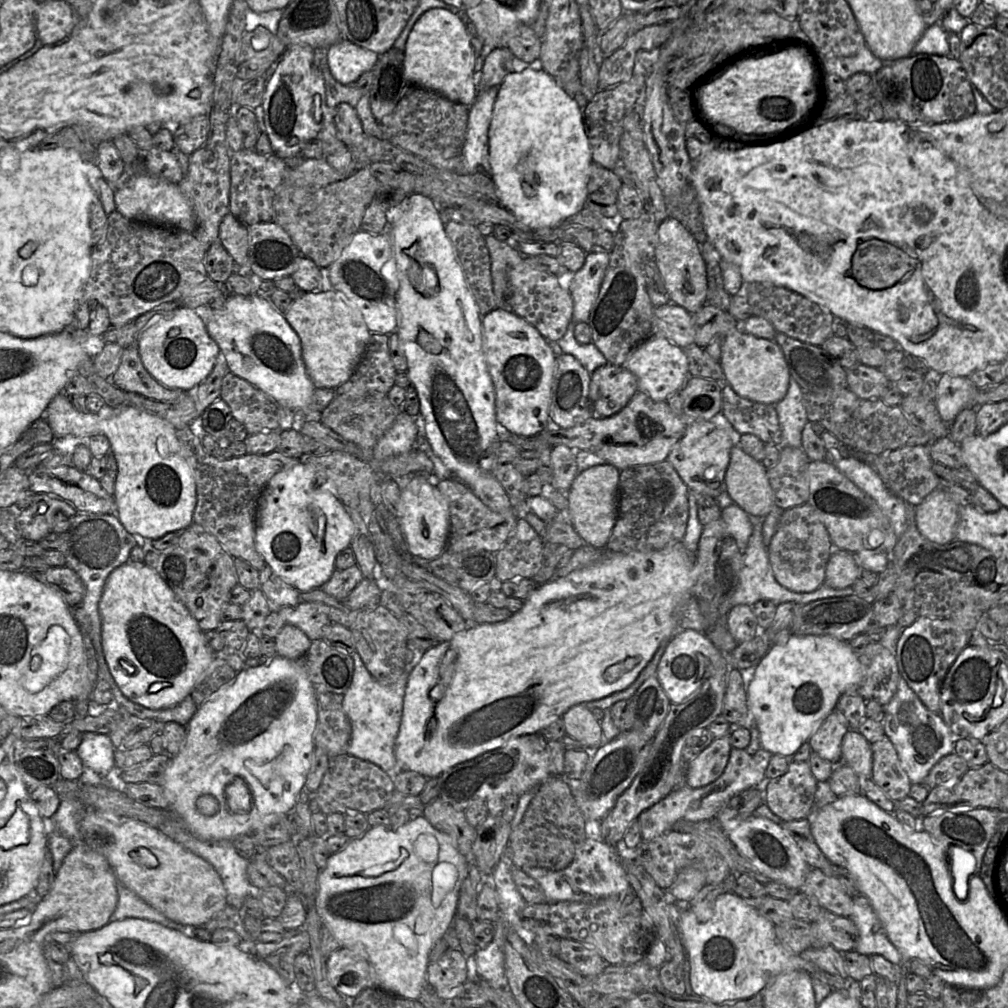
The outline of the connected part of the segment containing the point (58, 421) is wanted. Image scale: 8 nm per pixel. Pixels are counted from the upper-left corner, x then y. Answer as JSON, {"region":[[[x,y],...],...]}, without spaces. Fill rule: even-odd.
{"region":[[[63,392],[57,394],[49,403],[45,418],[55,438],[73,435],[88,439],[98,432],[99,416],[89,412],[79,412],[72,405],[71,398]]]}

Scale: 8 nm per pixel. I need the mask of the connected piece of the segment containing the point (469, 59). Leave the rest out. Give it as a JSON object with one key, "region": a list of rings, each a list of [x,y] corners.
{"region":[[[442,8],[425,12],[413,26],[404,49],[404,73],[410,85],[422,86],[452,102],[470,107],[478,96],[474,68],[475,56],[469,34],[458,15]]]}

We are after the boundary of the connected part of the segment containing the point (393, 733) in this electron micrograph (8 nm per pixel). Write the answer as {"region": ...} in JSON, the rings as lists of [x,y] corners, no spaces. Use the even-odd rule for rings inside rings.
{"region":[[[419,648],[411,651],[414,653],[412,661],[406,665],[399,679],[391,684],[378,682],[367,670],[360,654],[352,652],[351,656],[354,660],[353,678],[349,689],[342,695],[341,701],[342,708],[352,727],[346,754],[373,763],[392,777],[400,771],[395,757],[395,742],[401,724],[408,676],[425,652],[420,651]]]}

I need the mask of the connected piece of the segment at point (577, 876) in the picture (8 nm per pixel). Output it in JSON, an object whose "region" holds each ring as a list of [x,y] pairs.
{"region":[[[587,838],[576,851],[571,864],[563,870],[523,866],[520,868],[543,889],[546,903],[561,901],[594,903],[609,896],[626,893],[630,888],[623,862],[615,847]]]}

